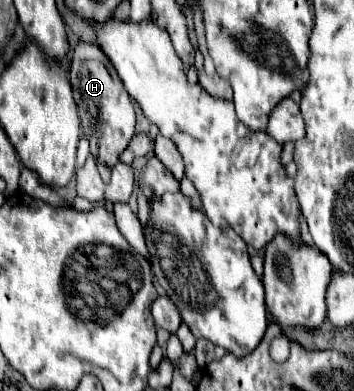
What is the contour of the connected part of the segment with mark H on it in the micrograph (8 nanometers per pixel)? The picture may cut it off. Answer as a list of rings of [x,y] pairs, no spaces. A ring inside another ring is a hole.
[[[78,41],[78,45],[74,47],[74,57],[70,63],[70,83],[74,89],[74,101],[78,105],[82,131],[90,139],[90,153],[100,163],[112,167],[118,161],[118,155],[134,137],[136,113],[132,107],[132,97],[126,93],[114,65],[110,65],[110,59],[102,51],[102,47],[86,41]]]

